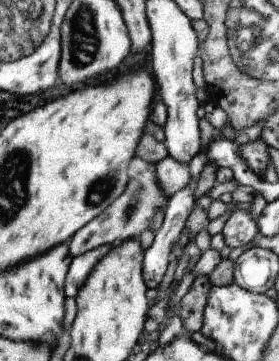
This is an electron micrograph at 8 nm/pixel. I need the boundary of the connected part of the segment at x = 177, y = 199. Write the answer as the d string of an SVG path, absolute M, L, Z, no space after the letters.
M189 185L171 197L161 228L155 235L151 247L146 250L143 276L151 292L159 288L170 266L170 254L186 226L188 216L196 204L194 190Z

